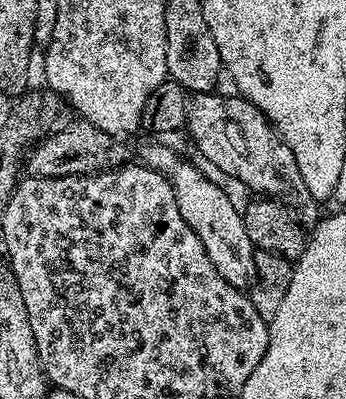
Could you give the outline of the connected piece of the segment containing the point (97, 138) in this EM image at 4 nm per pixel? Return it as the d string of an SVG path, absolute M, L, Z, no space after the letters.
M76 121L52 135L51 133L46 135L30 151L25 162L28 175L39 177L88 176L113 168L122 168L130 161L129 150L122 139L107 134L87 121Z

